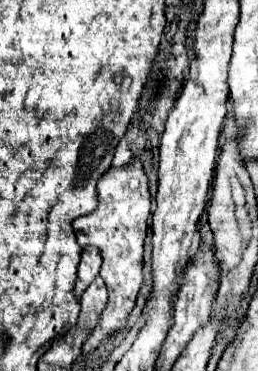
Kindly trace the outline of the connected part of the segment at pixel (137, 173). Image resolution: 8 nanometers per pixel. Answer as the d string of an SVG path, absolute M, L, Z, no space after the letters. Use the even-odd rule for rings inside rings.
M130 162L124 168L110 168L98 180L98 206L74 220L76 242L80 248L90 244L100 248L102 254L102 268L100 278L106 282L108 288L108 306L102 312L102 320L92 332L92 336L82 346L82 354L92 354L104 340L126 328L128 316L134 308L138 290L142 286L142 252L144 252L144 238L148 234L148 218L150 218L150 192L148 192L148 178L142 170L142 164Z

